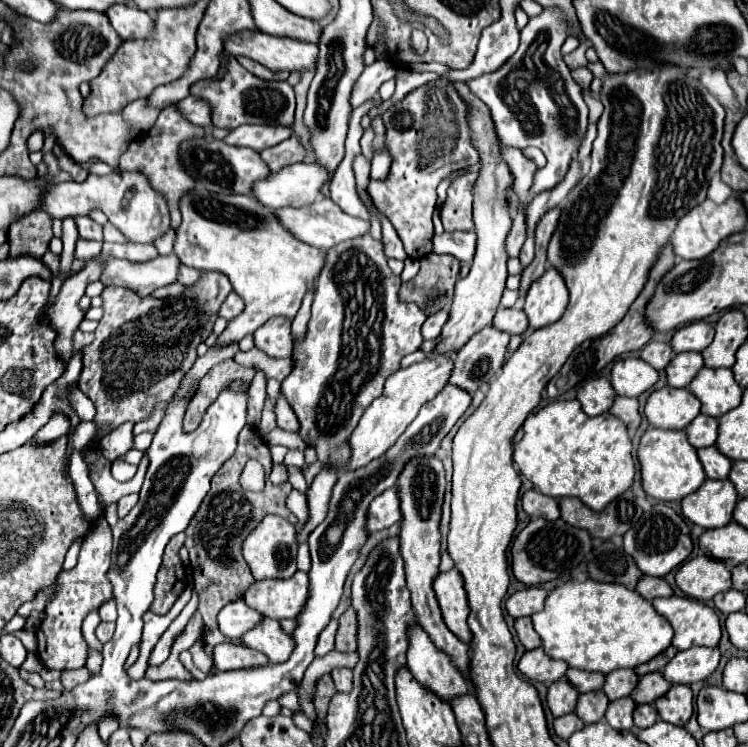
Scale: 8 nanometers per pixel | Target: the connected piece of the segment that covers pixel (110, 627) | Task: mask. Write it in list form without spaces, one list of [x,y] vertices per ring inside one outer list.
[[[102,622],[102,624],[96,628],[96,638],[98,638],[102,644],[106,644],[106,642],[112,638],[112,634],[114,634],[114,624],[112,624],[112,622]]]

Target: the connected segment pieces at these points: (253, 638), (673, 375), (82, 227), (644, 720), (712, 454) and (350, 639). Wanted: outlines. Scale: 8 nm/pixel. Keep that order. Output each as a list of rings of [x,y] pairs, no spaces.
[[[264,618],[264,622],[254,630],[246,632],[242,640],[244,646],[266,654],[268,660],[276,664],[286,662],[294,650],[294,638],[280,628],[278,620],[272,618]]]
[[[680,352],[680,354],[674,354],[674,358],[666,366],[668,386],[686,388],[702,366],[704,366],[704,360],[702,360],[702,356],[698,352]]]
[[[76,216],[76,226],[80,232],[80,238],[86,240],[102,240],[102,226],[96,224],[90,216]]]
[[[650,704],[636,706],[636,710],[634,710],[634,728],[636,728],[636,730],[648,728],[648,726],[652,726],[656,720],[658,720],[658,712],[656,712],[654,706],[650,706]]]
[[[708,446],[708,448],[698,450],[698,458],[700,458],[700,462],[702,462],[704,472],[706,472],[708,478],[714,478],[714,480],[728,478],[732,462],[722,452],[718,452],[716,446]]]
[[[348,608],[342,618],[338,620],[338,632],[336,632],[336,650],[338,652],[354,652],[356,650],[356,612],[354,608]]]

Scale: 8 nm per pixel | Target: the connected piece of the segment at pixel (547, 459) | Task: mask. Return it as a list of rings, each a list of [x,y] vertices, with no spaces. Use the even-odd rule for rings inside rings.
[[[566,400],[530,414],[522,428],[524,438],[514,444],[512,460],[538,492],[550,498],[576,496],[588,508],[600,512],[632,486],[636,474],[632,440],[616,416],[606,412],[590,418],[582,412],[578,400]]]

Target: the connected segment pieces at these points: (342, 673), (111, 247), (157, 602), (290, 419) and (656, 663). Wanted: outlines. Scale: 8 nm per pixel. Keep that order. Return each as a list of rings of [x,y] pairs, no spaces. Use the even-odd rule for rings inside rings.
[[[336,668],[332,672],[332,678],[334,678],[334,686],[338,692],[350,692],[352,690],[352,670]]]
[[[104,242],[102,252],[110,254],[110,256],[118,256],[118,258],[128,258],[134,262],[148,262],[158,256],[158,250],[153,244],[110,244],[110,242]]]
[[[184,532],[176,534],[166,546],[164,560],[154,586],[154,602],[150,606],[154,614],[166,614],[186,586],[186,570],[178,556],[178,550],[182,546],[184,546]]]
[[[280,392],[278,398],[276,398],[276,408],[274,408],[274,412],[276,412],[276,424],[278,424],[278,428],[288,430],[288,432],[298,432],[298,420],[296,420],[296,416],[294,416],[294,410],[292,410],[290,404],[286,402],[286,398],[282,396],[282,392]]]
[[[668,646],[668,648],[666,648],[662,654],[654,656],[650,662],[644,662],[644,664],[636,666],[636,668],[634,668],[634,672],[636,672],[638,676],[650,674],[650,672],[662,672],[662,668],[666,666],[666,662],[668,662],[668,660],[672,660],[672,656],[674,656],[676,652],[678,652],[678,650],[676,650],[674,646]]]

